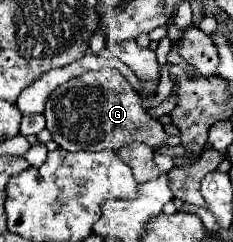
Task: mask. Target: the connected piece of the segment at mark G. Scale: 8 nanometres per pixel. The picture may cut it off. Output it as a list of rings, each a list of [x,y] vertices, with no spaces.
[[[112,67],[74,77],[52,91],[46,101],[46,127],[58,147],[66,151],[118,151],[130,143],[146,143],[152,149],[166,147],[166,131],[142,107],[142,97]]]

